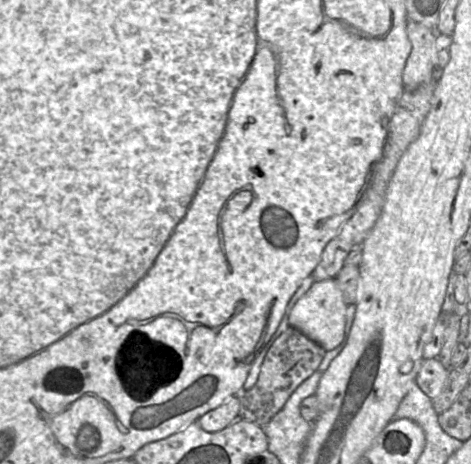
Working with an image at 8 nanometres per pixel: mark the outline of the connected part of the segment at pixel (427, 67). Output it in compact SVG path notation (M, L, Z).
M407 20L406 32L411 51L406 60L402 81L404 90L415 90L426 83L434 83L433 57L435 55L435 29Z

